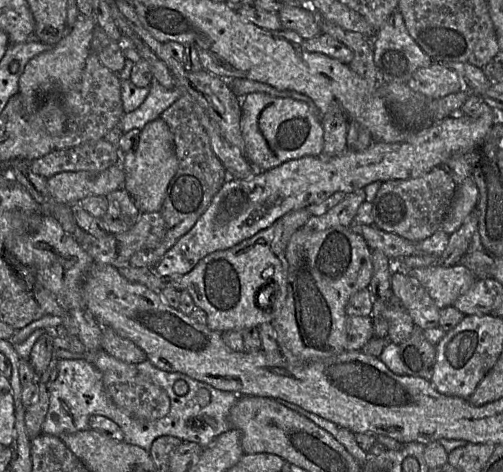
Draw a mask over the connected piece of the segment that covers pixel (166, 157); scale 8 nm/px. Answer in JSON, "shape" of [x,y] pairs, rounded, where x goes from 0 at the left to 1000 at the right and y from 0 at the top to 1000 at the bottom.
{"shape":[[[316,252],[292,261],[276,282],[272,311],[241,337],[247,364],[243,398],[254,407],[278,449],[318,447],[332,396],[354,356],[346,292],[334,265]]]}

